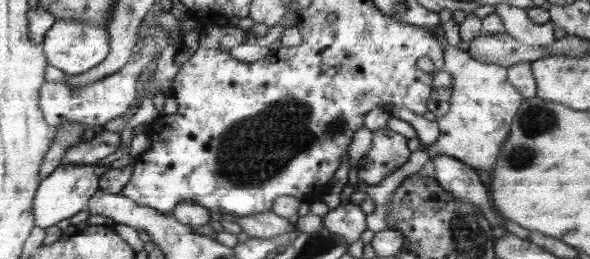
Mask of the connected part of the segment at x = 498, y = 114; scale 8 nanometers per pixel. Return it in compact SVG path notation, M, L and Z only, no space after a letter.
M436 24L432 32L444 43L445 70L452 74L453 92L449 112L437 120L440 126L439 138L432 145L427 145L426 149L418 148L418 151L427 151L431 158L438 154L448 155L469 165L475 171L482 169L491 175L501 149L508 140L513 117L517 115L526 97L509 81L508 69L505 66L478 61L465 50L448 44L442 24Z

